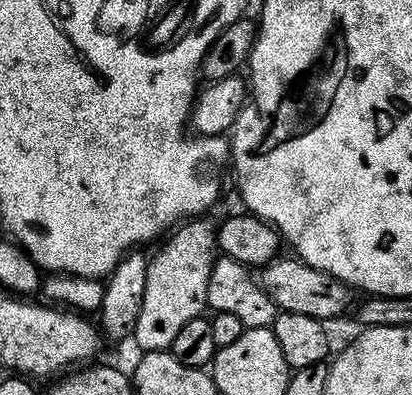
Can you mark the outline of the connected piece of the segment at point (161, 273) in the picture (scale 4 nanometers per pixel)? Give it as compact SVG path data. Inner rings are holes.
M195 216L184 221L166 239L168 242L155 255L150 255L145 276L145 300L141 300L141 316L137 316L133 335L133 342L140 346L140 351L170 350L178 330L208 309L209 276L217 257L217 226L209 219Z

